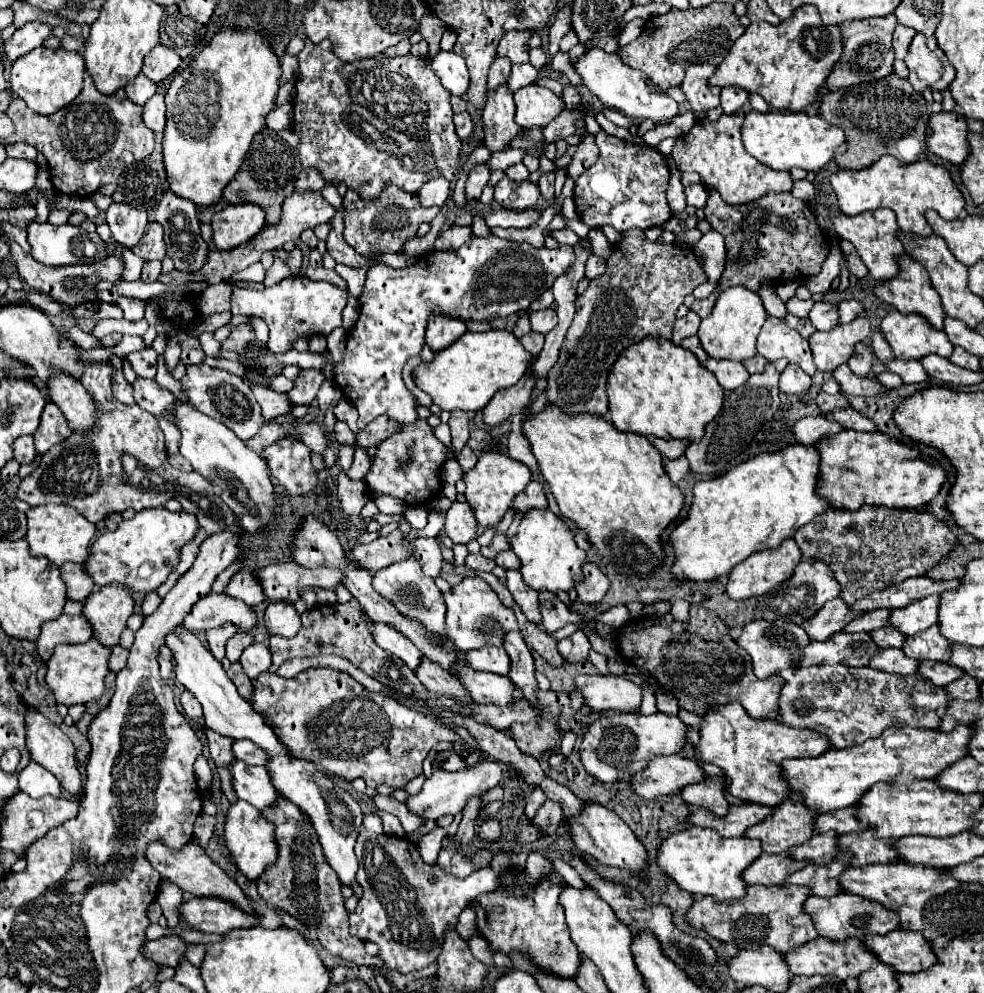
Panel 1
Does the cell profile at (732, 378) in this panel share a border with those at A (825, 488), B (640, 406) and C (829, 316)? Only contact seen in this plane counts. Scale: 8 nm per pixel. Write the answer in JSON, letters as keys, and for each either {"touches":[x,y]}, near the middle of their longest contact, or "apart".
{"A":"apart","B":{"touches":[715,378]},"C":"apart"}

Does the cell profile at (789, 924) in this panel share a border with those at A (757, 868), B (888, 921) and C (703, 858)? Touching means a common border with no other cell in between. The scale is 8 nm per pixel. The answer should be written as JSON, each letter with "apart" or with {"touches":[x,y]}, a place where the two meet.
{"A":{"touches":[763,884]},"B":{"touches":[809,916]},"C":{"touches":[723,901]}}

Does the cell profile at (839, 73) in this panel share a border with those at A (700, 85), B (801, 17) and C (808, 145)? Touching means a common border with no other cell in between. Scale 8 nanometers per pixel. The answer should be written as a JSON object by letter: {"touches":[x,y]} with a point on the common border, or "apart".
{"A":"apart","B":{"touches":[839,58]},"C":"apart"}

